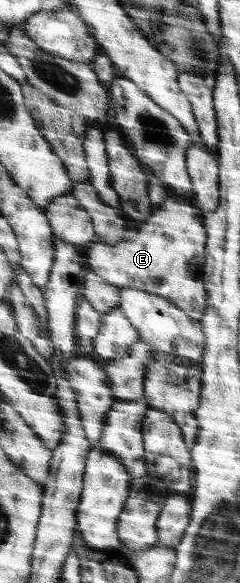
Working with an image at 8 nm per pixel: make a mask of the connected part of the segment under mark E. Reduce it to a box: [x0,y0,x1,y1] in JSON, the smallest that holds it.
[89,192,208,321]

